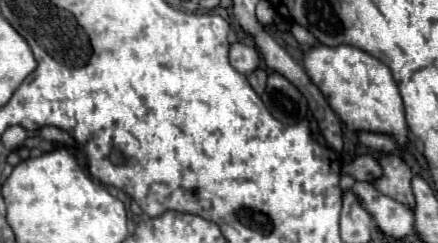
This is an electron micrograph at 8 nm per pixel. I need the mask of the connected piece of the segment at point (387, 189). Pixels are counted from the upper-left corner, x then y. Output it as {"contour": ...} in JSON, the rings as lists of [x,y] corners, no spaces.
{"contour":[[[388,154],[388,156],[380,158],[380,166],[382,166],[384,174],[380,180],[374,182],[374,186],[378,186],[378,190],[382,190],[382,194],[394,198],[396,202],[412,206],[414,204],[414,194],[410,188],[412,172],[410,172],[408,164],[400,156]]]}

